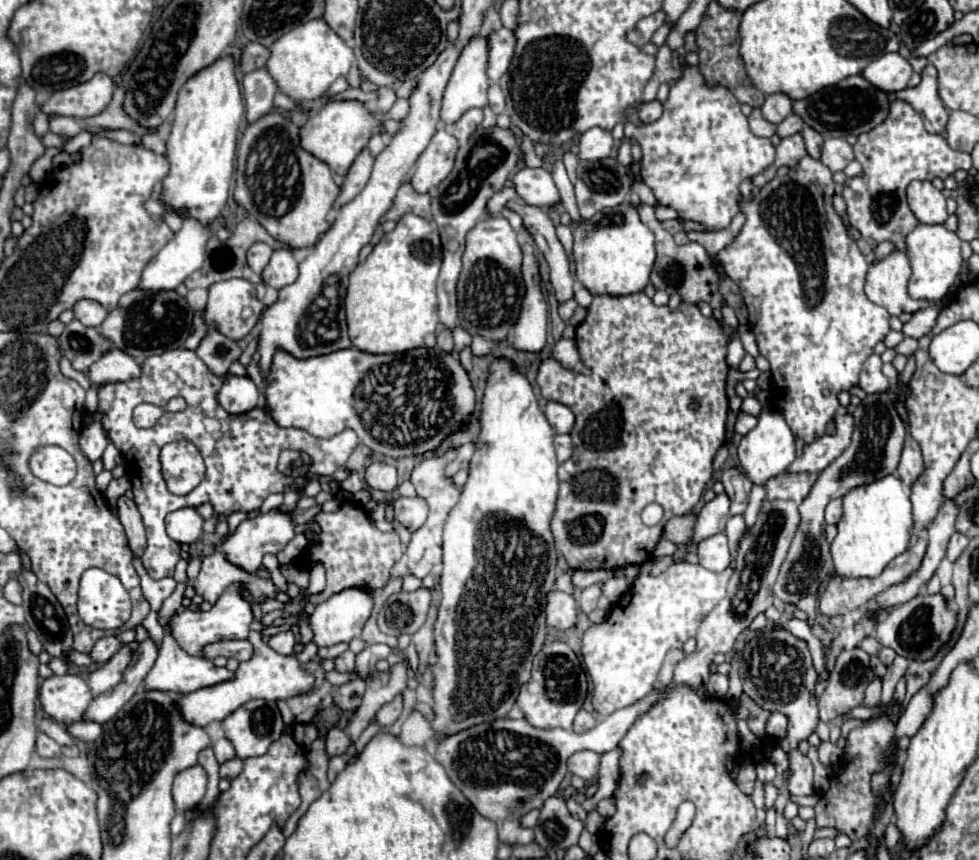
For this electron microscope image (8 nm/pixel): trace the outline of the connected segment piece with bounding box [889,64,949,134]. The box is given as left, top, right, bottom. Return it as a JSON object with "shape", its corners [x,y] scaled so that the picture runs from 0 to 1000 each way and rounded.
{"shape":[[[947,74],[941,81],[941,95],[935,102],[924,102],[920,107],[908,109],[908,116],[922,116],[931,121],[945,140],[945,149],[953,156],[965,156],[967,144],[967,126],[957,112],[957,81],[955,77]]]}

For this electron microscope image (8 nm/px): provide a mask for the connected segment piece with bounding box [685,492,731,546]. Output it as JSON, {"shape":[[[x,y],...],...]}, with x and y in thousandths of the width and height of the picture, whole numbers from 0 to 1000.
{"shape":[[[740,572],[731,576],[728,581],[722,584],[716,595],[712,598],[712,607],[708,614],[708,623],[700,635],[714,633],[720,626],[736,620],[741,616],[742,605],[745,599],[746,580]]]}

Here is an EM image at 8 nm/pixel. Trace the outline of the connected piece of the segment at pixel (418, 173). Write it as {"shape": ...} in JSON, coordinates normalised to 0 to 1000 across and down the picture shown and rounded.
{"shape":[[[453,149],[446,151],[440,167],[426,186],[426,193],[420,207],[420,216],[424,219],[424,223],[436,226],[440,219],[448,216],[448,212],[453,212],[453,207],[457,207],[457,202],[461,200],[465,179],[467,179],[465,158]]]}

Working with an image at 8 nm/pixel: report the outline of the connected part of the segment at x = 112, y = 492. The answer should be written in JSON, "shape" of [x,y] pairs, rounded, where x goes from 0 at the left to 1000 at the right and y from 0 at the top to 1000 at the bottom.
{"shape":[[[126,553],[126,556],[122,556],[122,558],[113,558],[111,567],[107,570],[107,579],[111,579],[111,586],[113,586],[113,591],[115,591],[117,598],[120,598],[120,586],[117,586],[120,579],[122,579],[124,574],[128,574],[132,567],[134,567],[134,560],[132,560],[130,553]]]}

